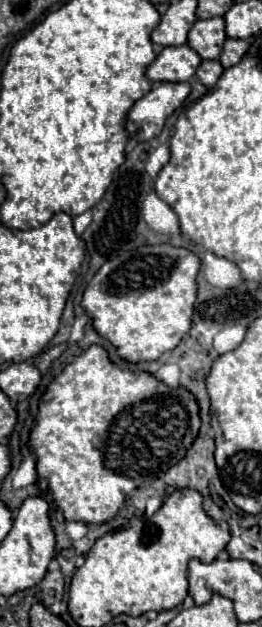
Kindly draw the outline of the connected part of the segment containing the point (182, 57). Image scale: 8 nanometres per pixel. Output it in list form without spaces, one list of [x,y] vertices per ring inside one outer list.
[[[187,44],[167,46],[145,70],[145,76],[151,82],[187,82],[195,74],[199,64],[201,64],[199,54],[191,50]]]

